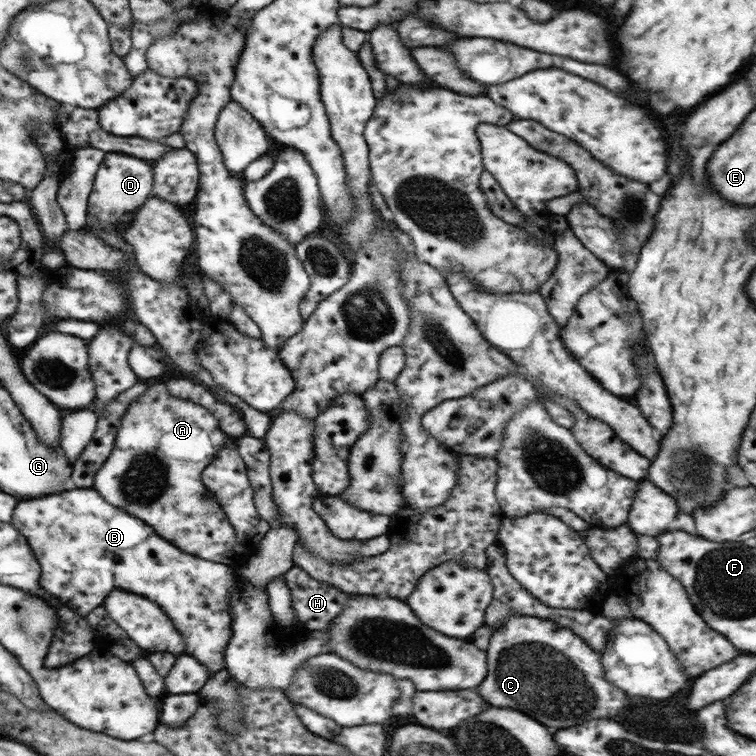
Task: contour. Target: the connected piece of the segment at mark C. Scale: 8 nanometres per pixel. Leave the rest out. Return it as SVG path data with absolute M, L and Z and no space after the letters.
M518 614L490 629L488 674L475 690L492 707L514 708L556 732L586 720L612 718L628 702L636 702L606 680L598 652L569 628L550 619Z

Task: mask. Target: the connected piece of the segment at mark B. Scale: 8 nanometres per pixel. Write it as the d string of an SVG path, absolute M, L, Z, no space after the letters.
M69 487L60 494L19 502L10 524L28 538L40 560L41 587L58 597L62 603L80 611L80 614L86 617L86 614L93 612L105 602L110 592L124 590L146 597L161 605L185 636L188 644L186 654L208 667L210 675L225 668L226 650L229 650L230 638L233 638L234 616L230 602L234 587L238 587L240 568L214 564L202 557L182 552L177 545L157 533L153 526L146 524L146 521L130 515L125 509L109 504L93 487Z

